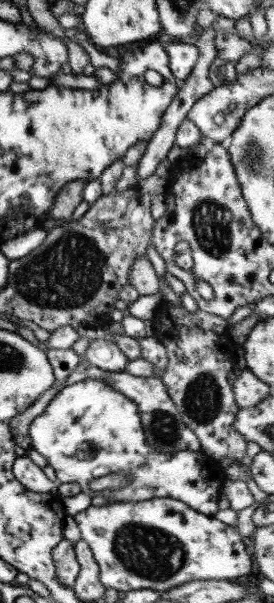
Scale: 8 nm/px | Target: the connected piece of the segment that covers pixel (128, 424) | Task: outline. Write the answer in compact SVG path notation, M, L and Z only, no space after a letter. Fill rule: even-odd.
M86 378L58 389L42 413L32 420L28 431L31 449L40 454L54 470L56 485L76 483L81 493L93 498L98 495L89 489L93 479L104 475L119 475L128 478L128 484L118 490L105 491L103 495L106 500L142 502L160 497L176 499L202 515L213 515L217 510L220 487L224 481L218 463L202 450L170 454L152 451L144 437L137 405L103 381Z

